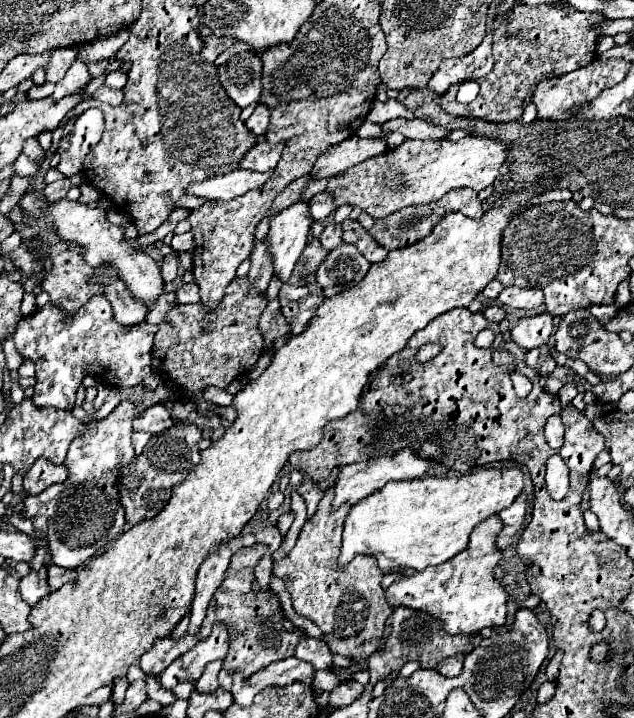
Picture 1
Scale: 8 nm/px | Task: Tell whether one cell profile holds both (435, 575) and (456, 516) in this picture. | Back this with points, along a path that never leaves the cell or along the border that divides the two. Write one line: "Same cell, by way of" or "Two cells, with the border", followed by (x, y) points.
Two cells, with the border (416, 571), (448, 562), (453, 556), (465, 550), (469, 543), (471, 532), (479, 522), (484, 520)

